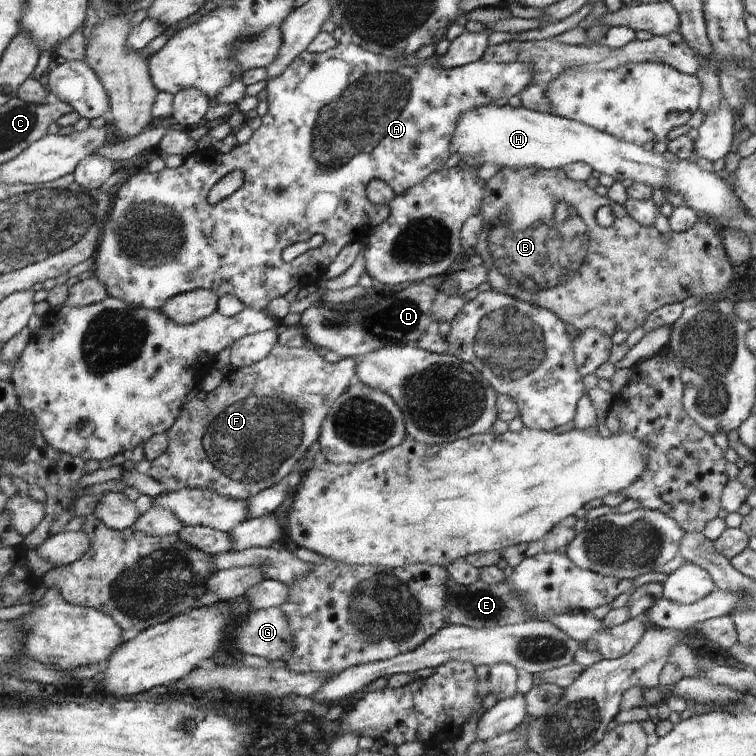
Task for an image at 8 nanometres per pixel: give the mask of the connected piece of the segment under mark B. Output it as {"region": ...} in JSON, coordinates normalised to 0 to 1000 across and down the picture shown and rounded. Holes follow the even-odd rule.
{"region":[[[701,220],[690,224],[675,224],[664,221],[646,239],[644,259],[642,259],[635,272],[632,284],[638,288],[638,303],[632,310],[632,319],[626,328],[630,328],[631,339],[635,339],[640,345],[638,351],[646,357],[643,373],[651,378],[652,385],[669,388],[671,392],[681,393],[688,398],[694,398],[700,402],[712,403],[716,407],[724,409],[726,413],[734,414],[739,423],[763,438],[772,438],[779,433],[794,437],[804,446],[810,446],[816,438],[828,437],[833,440],[840,438],[844,431],[852,429],[854,418],[873,407],[873,405],[888,403],[892,401],[902,401],[902,398],[915,392],[929,393],[929,389],[952,389],[963,381],[971,360],[968,360],[968,349],[955,328],[955,320],[947,310],[950,294],[937,294],[935,287],[926,287],[922,296],[909,307],[894,308],[886,306],[881,310],[874,310],[864,298],[862,300],[852,300],[844,292],[831,284],[824,271],[816,270],[807,262],[792,259],[786,250],[779,249],[772,239],[757,239],[749,234],[749,230],[742,224],[720,224],[712,220]],[[804,271],[812,279],[815,290],[810,299],[800,302],[790,296],[787,292],[787,282],[794,272]]]}

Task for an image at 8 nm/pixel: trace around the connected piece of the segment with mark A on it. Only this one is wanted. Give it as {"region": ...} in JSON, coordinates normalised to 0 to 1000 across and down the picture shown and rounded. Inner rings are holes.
{"region":[[[456,53],[451,54],[450,58],[447,58],[443,63],[439,63],[438,66],[434,66],[433,69],[429,70],[410,70],[409,67],[401,67],[398,71],[394,71],[389,79],[385,81],[385,85],[370,98],[366,99],[364,103],[354,104],[352,111],[352,116],[348,122],[348,128],[354,132],[356,138],[356,146],[354,149],[348,155],[348,164],[333,177],[333,183],[325,188],[325,190],[315,190],[312,196],[307,196],[302,204],[287,204],[282,200],[280,196],[265,198],[262,197],[258,204],[254,204],[253,206],[249,206],[246,210],[243,210],[243,217],[238,220],[237,222],[233,224],[222,224],[218,222],[214,225],[212,229],[202,229],[200,230],[198,228],[193,225],[187,225],[183,228],[183,230],[177,230],[172,237],[167,238],[167,241],[159,246],[159,249],[153,250],[149,255],[149,265],[148,265],[148,272],[147,278],[144,279],[144,288],[142,290],[142,294],[136,298],[135,302],[135,315],[132,315],[132,323],[131,328],[128,329],[128,336],[124,340],[124,351],[122,356],[126,360],[126,365],[130,368],[130,372],[132,374],[138,376],[138,380],[140,381],[140,385],[143,386],[144,393],[149,393],[153,396],[160,396],[161,398],[165,398],[169,402],[177,402],[179,405],[185,405],[197,410],[208,410],[212,409],[225,397],[231,394],[234,390],[242,389],[242,388],[249,388],[253,385],[258,385],[259,382],[283,382],[286,389],[291,393],[295,393],[299,389],[306,389],[307,392],[312,393],[320,402],[323,402],[323,406],[329,406],[331,409],[344,411],[344,410],[352,410],[354,406],[354,402],[362,397],[362,394],[369,394],[376,392],[376,389],[381,389],[386,381],[397,381],[397,385],[399,388],[407,388],[411,384],[418,384],[421,381],[421,373],[423,373],[427,366],[430,365],[431,357],[434,356],[434,352],[442,345],[442,341],[447,339],[447,336],[462,323],[466,320],[479,320],[484,312],[489,312],[489,310],[495,306],[495,302],[499,302],[504,295],[508,295],[512,290],[513,286],[516,284],[516,275],[508,271],[495,271],[492,270],[484,258],[484,246],[487,241],[489,241],[492,237],[504,237],[511,241],[521,253],[522,258],[534,258],[538,253],[541,253],[545,247],[549,247],[554,242],[560,242],[562,237],[567,231],[571,231],[574,228],[586,225],[590,220],[590,216],[593,214],[593,210],[595,209],[598,201],[597,201],[597,190],[599,188],[599,179],[603,171],[603,167],[607,164],[607,160],[610,159],[610,155],[615,151],[615,147],[624,147],[626,144],[634,143],[634,142],[640,142],[642,139],[649,138],[649,136],[664,136],[669,135],[672,131],[675,131],[677,127],[681,126],[688,126],[690,122],[693,122],[694,118],[698,118],[708,103],[712,103],[712,86],[704,86],[702,83],[690,83],[690,82],[677,82],[677,83],[648,83],[644,81],[638,81],[634,78],[632,81],[624,82],[623,85],[611,87],[611,89],[604,89],[604,90],[586,90],[582,89],[582,85],[563,85],[563,82],[554,82],[553,87],[534,87],[534,85],[526,85],[524,82],[524,78],[519,78],[516,75],[511,75],[507,73],[497,73],[496,70],[488,69],[485,65],[478,63],[475,60],[468,60],[467,57],[462,57]],[[310,225],[319,225],[323,229],[323,245],[317,249],[313,250],[306,259],[302,259],[298,265],[294,265],[292,267],[288,267],[287,270],[276,270],[275,269],[275,257],[276,253],[291,239],[294,235],[298,235],[300,230],[308,228]],[[417,311],[425,311],[429,312],[429,323],[423,325],[423,328],[418,328],[415,331],[407,331],[403,336],[399,336],[398,339],[394,339],[390,344],[386,344],[384,348],[376,347],[373,344],[373,333],[374,331],[385,324],[389,324],[390,321],[394,320],[406,320],[409,319],[414,312]]]}

